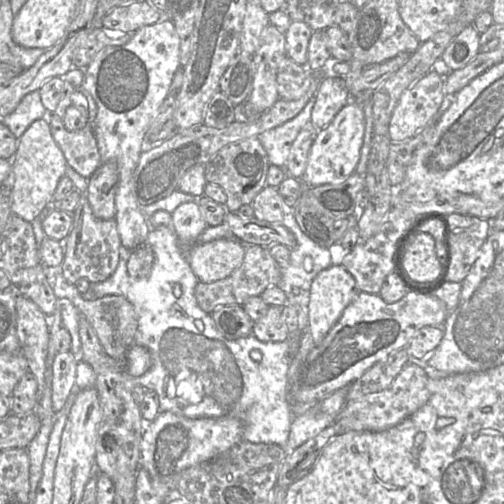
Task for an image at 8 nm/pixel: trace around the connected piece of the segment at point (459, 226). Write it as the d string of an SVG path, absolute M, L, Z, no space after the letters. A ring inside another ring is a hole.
M452 213L446 215L448 222L447 244L449 260L447 263L446 280L462 282L479 256L479 250L490 234L490 221L473 215Z

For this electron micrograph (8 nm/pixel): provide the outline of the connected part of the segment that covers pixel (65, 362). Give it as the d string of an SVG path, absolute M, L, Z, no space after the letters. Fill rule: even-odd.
M70 350L57 353L52 363L51 399L53 411L57 414L68 396L76 387L78 357Z

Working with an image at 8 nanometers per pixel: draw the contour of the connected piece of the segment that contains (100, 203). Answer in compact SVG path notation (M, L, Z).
M115 161L101 164L89 178L85 195L96 218L101 220L115 218L115 192L118 178L118 166Z

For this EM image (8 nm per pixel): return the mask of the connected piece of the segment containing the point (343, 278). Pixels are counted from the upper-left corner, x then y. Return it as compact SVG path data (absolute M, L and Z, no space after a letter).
M332 264L314 277L309 290L308 329L315 345L323 341L358 292L354 277L341 264Z

